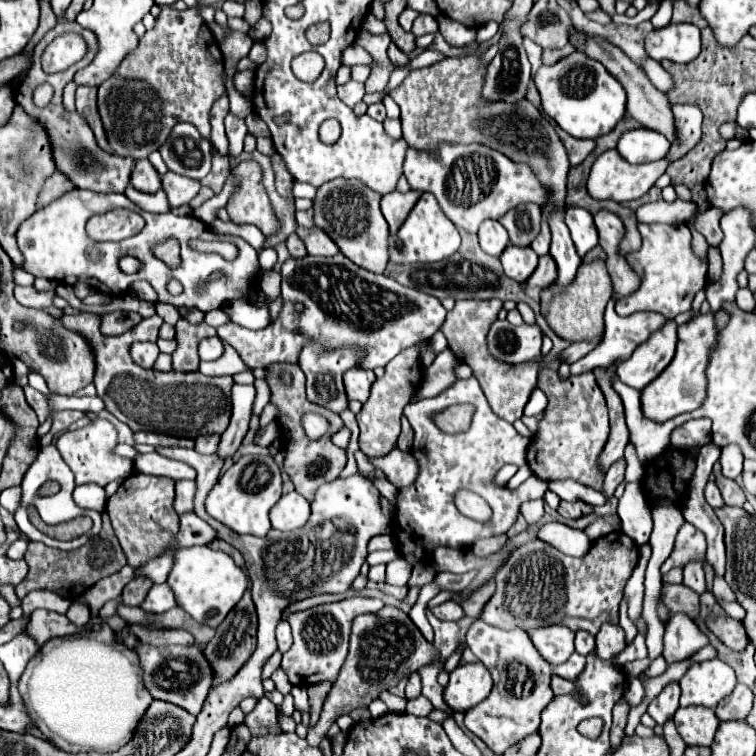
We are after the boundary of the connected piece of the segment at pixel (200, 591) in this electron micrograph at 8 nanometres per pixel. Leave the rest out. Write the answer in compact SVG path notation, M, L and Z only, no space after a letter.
M191 546L177 550L167 584L173 590L179 608L199 624L217 628L247 590L247 576L225 552L211 550L209 546Z

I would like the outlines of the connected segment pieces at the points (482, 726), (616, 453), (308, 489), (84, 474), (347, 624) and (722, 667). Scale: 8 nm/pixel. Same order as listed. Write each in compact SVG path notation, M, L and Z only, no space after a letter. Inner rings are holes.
M475 620L467 632L467 646L469 650L479 658L479 662L483 666L487 666L487 670L493 676L493 690L491 694L479 702L477 706L469 708L465 712L465 726L469 732L473 732L475 736L479 736L495 754L503 754L509 746L513 746L515 742L523 740L525 736L537 732L539 728L539 714L543 712L543 708L549 704L549 700L553 698L553 690L549 686L551 682L551 664L547 664L547 660L543 660L543 656L537 652L537 648L531 644L531 638L525 630L499 630L491 624L485 624L483 620Z
M611 364L607 368L599 370L597 376L597 384L605 394L607 406L609 406L609 422L611 422L611 434L609 440L605 444L603 454L599 456L599 464L603 470L607 470L615 460L619 460L623 456L623 450L629 442L629 430L625 426L625 414L623 414L623 402L619 398L619 394L615 392L615 388L611 388L611 376L607 376L607 372L615 372L617 364Z
M271 364L267 370L269 370L267 382L271 388L271 402L281 410L279 424L281 424L281 440L285 446L285 472L289 474L291 482L295 484L295 490L311 502L315 496L315 490L321 484L335 480L347 462L347 452L337 448L331 442L331 434L335 434L343 426L343 420L339 414L307 400L307 396L305 396L305 374L301 372L299 364ZM283 372L291 374L291 384L283 384L283 380L281 380ZM307 412L323 414L329 422L329 432L325 436L321 436L319 440L311 440L301 426L301 416Z
M99 418L95 420L95 424L89 424L81 430L67 430L65 434L59 436L57 440L57 450L63 456L63 460L67 462L67 466L71 468L71 472L75 474L75 484L87 484L87 482L95 482L99 486L107 486L113 480L125 480L131 470L133 470L133 462L129 458L121 458L115 456L111 452L111 448L117 444L117 430L111 422Z
M347 598L335 604L321 604L309 608L305 612L297 612L289 616L289 624L293 630L293 646L283 654L281 668L285 670L289 682L293 686L311 686L317 682L335 682L339 676L339 668L343 666L349 650L349 634L355 616L359 614L375 614L383 608L379 598Z
M719 658L691 664L679 680L681 706L715 708L735 688L735 672Z

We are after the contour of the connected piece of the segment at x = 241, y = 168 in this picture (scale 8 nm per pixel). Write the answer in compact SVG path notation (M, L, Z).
M245 160L233 168L239 180L239 192L231 196L227 214L235 224L255 224L263 234L273 234L279 222L271 210L269 198L261 184L261 168L255 160Z

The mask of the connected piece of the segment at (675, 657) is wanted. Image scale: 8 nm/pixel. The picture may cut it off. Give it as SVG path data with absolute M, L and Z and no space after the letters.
M675 614L667 626L665 626L665 638L663 638L663 652L667 664L691 658L697 650L709 644L709 638L693 624L691 618L685 614Z

